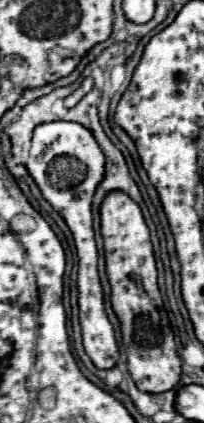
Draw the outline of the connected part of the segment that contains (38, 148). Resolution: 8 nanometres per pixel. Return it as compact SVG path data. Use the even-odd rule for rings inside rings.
M44 122L34 128L30 156L26 162L30 176L40 188L44 200L66 220L78 252L78 306L84 350L96 368L108 370L118 362L118 344L114 328L104 312L104 296L98 278L98 250L92 230L92 196L104 176L104 154L94 136L78 122Z

